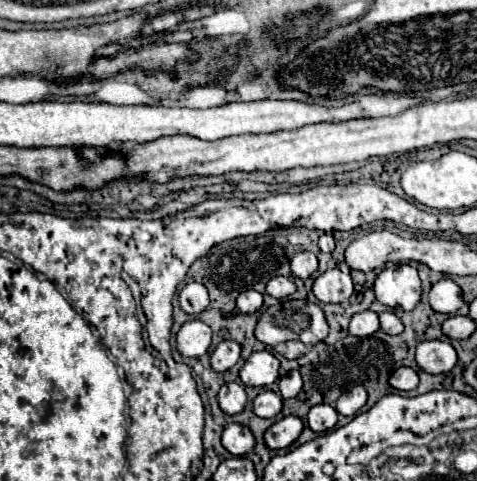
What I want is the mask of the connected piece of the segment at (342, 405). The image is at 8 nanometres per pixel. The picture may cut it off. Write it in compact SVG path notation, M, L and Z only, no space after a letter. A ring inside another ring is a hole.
M355 386L347 394L341 394L335 408L343 416L355 416L365 402L367 402L367 392L363 390L363 386Z

